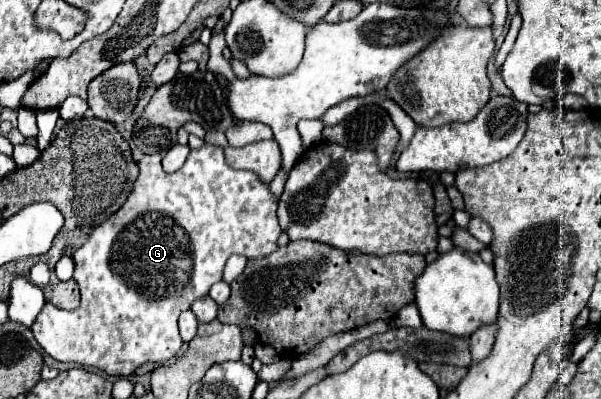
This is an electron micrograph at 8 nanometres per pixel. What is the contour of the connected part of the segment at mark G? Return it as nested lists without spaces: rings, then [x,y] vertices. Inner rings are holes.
[[[201,146],[199,150],[191,150],[189,156],[187,156],[187,162],[183,164],[181,170],[173,172],[173,174],[167,174],[163,168],[161,168],[161,154],[151,154],[151,156],[143,156],[141,162],[139,162],[139,176],[133,184],[133,190],[127,198],[127,202],[113,214],[109,216],[105,222],[101,222],[99,226],[93,228],[93,234],[89,236],[89,240],[73,254],[73,262],[75,262],[75,272],[73,272],[73,280],[77,282],[79,286],[79,292],[81,292],[81,304],[79,308],[75,310],[63,310],[63,308],[57,308],[53,306],[51,302],[45,302],[43,310],[37,314],[31,330],[37,338],[37,342],[41,344],[41,348],[55,360],[59,362],[77,362],[77,364],[83,364],[83,366],[93,366],[93,368],[99,368],[111,376],[129,376],[133,374],[141,364],[145,362],[163,362],[163,360],[169,360],[173,358],[183,340],[179,336],[179,328],[177,328],[177,318],[179,314],[189,308],[197,298],[203,298],[209,294],[209,288],[221,280],[223,276],[223,266],[227,262],[227,258],[231,254],[241,254],[245,258],[253,258],[253,260],[259,260],[261,256],[267,256],[271,254],[275,248],[277,248],[277,238],[283,230],[279,228],[279,222],[277,222],[277,198],[271,194],[269,190],[269,184],[261,182],[259,176],[255,176],[253,172],[245,172],[245,170],[235,170],[231,168],[227,162],[225,162],[225,156],[223,156],[223,150],[217,148],[217,146]]]

